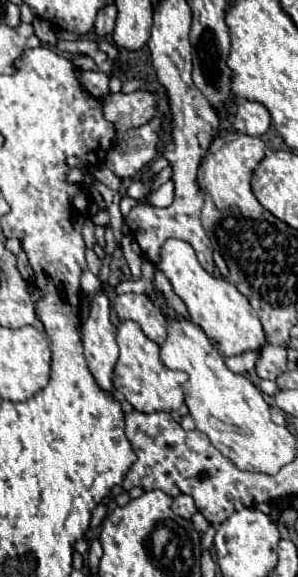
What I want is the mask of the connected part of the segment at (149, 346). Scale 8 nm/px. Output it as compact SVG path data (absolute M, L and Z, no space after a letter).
M134 321L120 323L116 343L120 347L120 359L114 369L114 389L118 389L136 411L142 413L178 411L180 405L184 403L184 383L188 375L164 367L164 363L160 361L160 345L150 341L144 335L142 327Z

